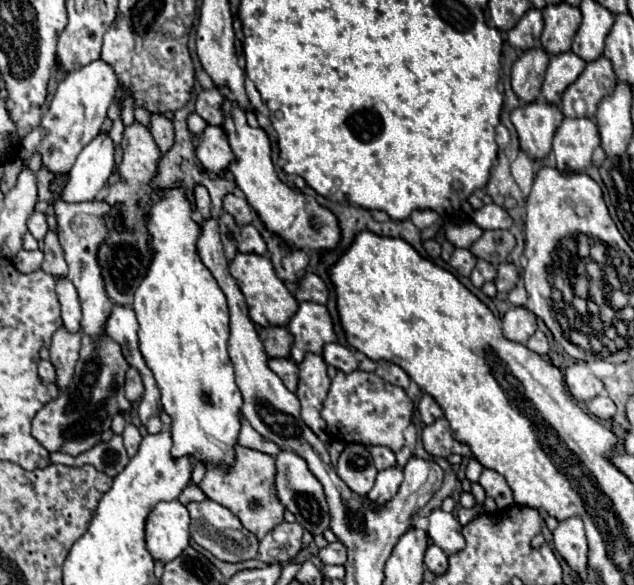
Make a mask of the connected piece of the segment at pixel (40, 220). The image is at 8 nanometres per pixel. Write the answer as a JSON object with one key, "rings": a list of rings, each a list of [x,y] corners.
{"rings":[[[34,212],[28,218],[28,230],[34,238],[38,238],[38,242],[42,242],[48,234],[48,222],[46,222],[46,214],[44,212]]]}

